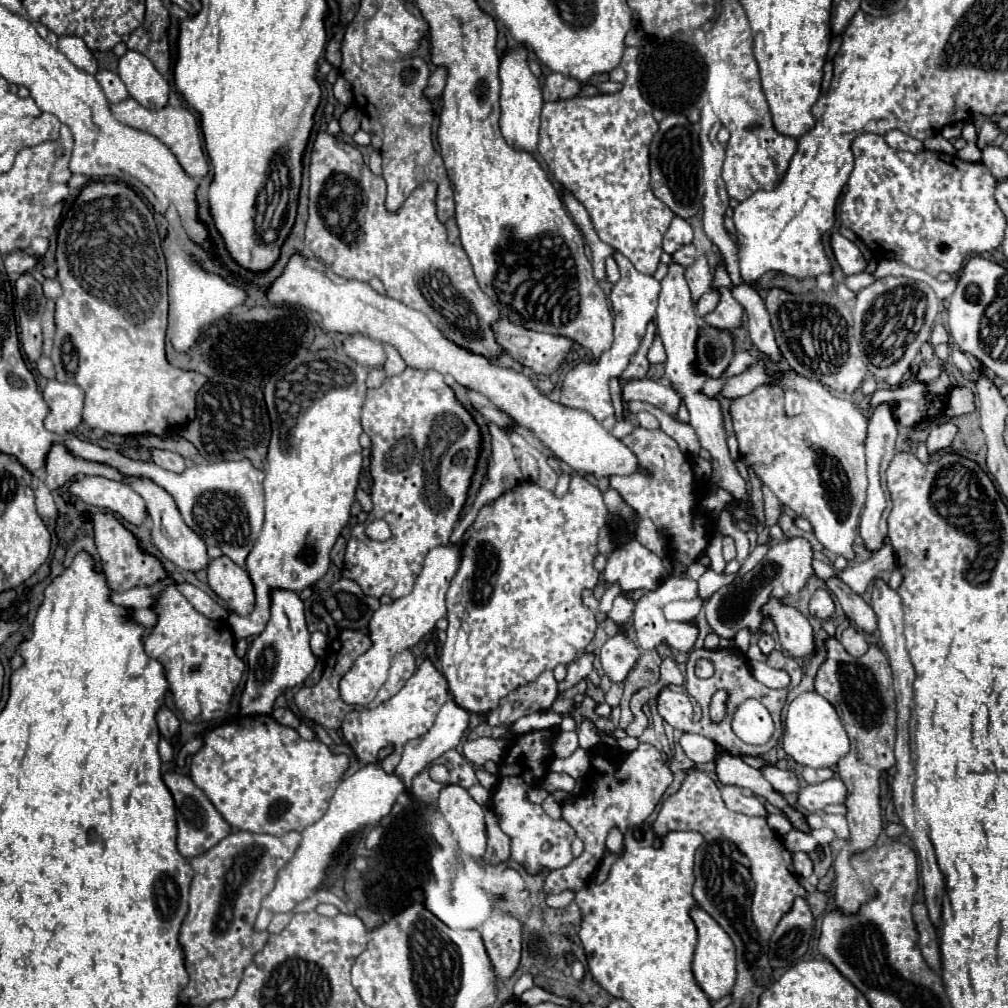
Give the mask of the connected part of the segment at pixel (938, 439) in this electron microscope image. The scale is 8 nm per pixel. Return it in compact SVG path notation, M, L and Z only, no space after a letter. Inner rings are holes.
M945 421L945 423L939 423L935 427L931 427L931 433L929 433L929 439L927 439L927 449L929 453L937 453L941 449L947 449L955 437L955 425L951 421Z

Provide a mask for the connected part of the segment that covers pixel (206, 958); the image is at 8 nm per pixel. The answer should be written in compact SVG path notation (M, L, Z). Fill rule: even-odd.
M233 831L215 847L189 861L195 877L191 883L189 913L179 935L189 973L189 985L179 993L183 1005L209 1007L217 999L235 995L245 967L253 963L269 937L267 931L253 931L261 901L273 891L277 871L295 855L299 843L301 835L297 831L283 837Z

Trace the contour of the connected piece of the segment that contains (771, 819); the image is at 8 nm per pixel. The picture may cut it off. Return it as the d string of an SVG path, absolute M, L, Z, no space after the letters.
M769 815L767 817L767 825L773 829L773 831L777 831L779 835L785 835L785 833L789 833L793 827L791 827L791 823L783 817L783 815Z

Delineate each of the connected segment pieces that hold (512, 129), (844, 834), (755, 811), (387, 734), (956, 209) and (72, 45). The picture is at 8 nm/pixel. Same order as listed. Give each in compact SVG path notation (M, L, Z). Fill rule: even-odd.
M525 47L509 49L501 57L499 81L501 81L501 99L499 99L499 105L501 105L501 119L499 119L501 135L515 149L535 151L537 141L539 141L539 115L541 115L541 107L543 107L543 97L541 97L539 79L529 69Z
M823 815L823 821L827 827L831 827L835 831L835 835L839 839L847 839L849 837L849 827L847 827L847 819L843 815Z
M731 785L721 787L721 795L723 795L725 805L731 811L737 811L737 813L743 813L743 815L761 815L761 817L767 817L767 811L765 811L763 803L757 797L741 795L739 787L731 787Z
M425 661L415 671L415 675L407 681L407 685L389 701L381 703L375 709L349 711L343 719L341 731L343 731L343 737L349 741L349 745L353 747L353 751L361 763L365 763L365 765L367 763L381 763L385 773L393 773L401 761L403 747L411 739L425 735L433 727L433 721L435 721L441 705L447 699L449 699L449 693L447 693L445 677L429 661ZM385 747L393 747L393 753L379 759L379 751Z
M863 133L859 135L853 145L851 145L851 151L855 155L855 169L849 177L849 183L847 183L847 193L843 195L843 203L841 203L841 223L851 229L867 247L869 251L873 253L875 259L897 259L897 261L903 261L907 263L909 267L913 269L923 269L927 271L929 275L937 277L941 271L947 271L951 275L957 275L963 267L963 263L973 257L973 255L981 255L981 253L987 253L987 251L993 251L1001 245L1003 241L1003 235L1005 235L1005 227L1007 227L1007 219L995 199L995 187L997 187L997 179L991 175L991 171L987 171L987 167L983 163L967 163L967 161L961 161L959 157L955 155L947 155L947 153L937 153L937 151L919 151L919 153L909 153L909 151L897 151L893 147L889 147L885 143L885 139L881 135L875 135L875 133Z
M65 35L65 37L59 37L57 49L59 49L61 53L65 53L67 59L69 59L75 67L79 67L79 69L83 69L83 71L87 71L87 73L91 73L91 75L95 75L95 73L99 71L97 61L95 61L93 53L87 49L87 45L83 43L83 39L73 37L73 35L69 35L69 37L67 37L67 35Z

